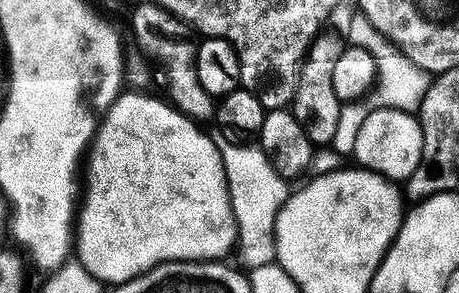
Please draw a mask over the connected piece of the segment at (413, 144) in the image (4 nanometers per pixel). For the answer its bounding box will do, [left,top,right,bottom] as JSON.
[353,105,423,182]

